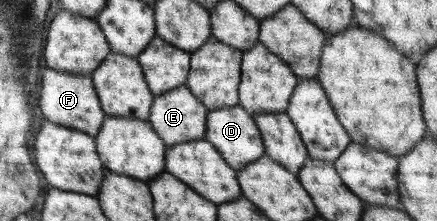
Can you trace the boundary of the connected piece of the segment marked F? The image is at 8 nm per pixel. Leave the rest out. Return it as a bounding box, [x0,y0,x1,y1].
[38,67,105,137]

